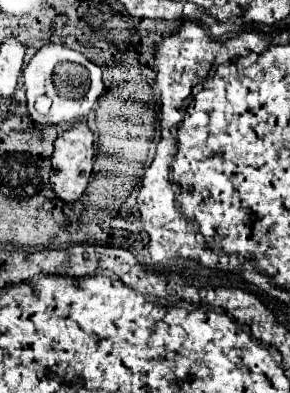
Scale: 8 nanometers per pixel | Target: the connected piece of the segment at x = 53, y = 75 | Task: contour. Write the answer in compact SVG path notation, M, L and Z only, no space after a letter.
M58 44L42 46L34 54L34 58L26 64L22 76L24 76L28 112L32 120L38 124L78 122L90 114L92 106L104 92L102 70L80 52Z

